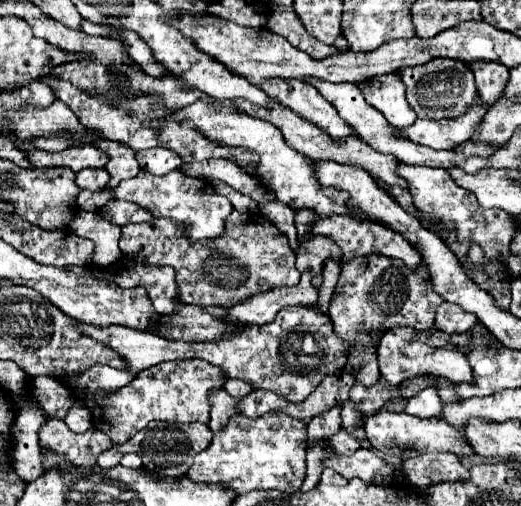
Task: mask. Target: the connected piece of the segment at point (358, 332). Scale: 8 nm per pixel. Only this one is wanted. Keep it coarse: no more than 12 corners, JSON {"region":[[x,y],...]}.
{"region":[[345,264],[329,318],[349,344],[345,370],[379,380],[379,338],[431,330],[443,298],[423,264]]}

